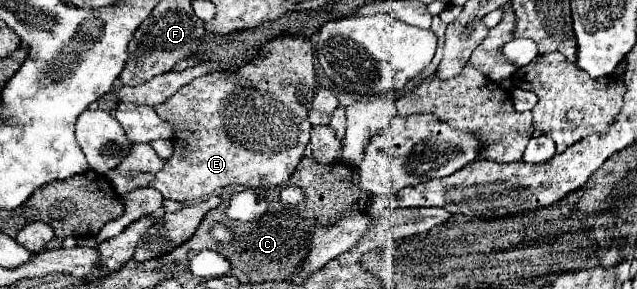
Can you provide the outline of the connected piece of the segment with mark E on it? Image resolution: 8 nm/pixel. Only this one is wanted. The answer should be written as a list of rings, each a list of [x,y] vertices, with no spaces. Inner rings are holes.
[[[302,35],[274,37],[268,43],[268,49],[262,49],[258,57],[250,59],[232,75],[210,73],[180,87],[166,103],[154,107],[160,119],[174,125],[174,135],[170,139],[174,145],[174,155],[164,159],[162,171],[154,173],[148,187],[158,189],[164,199],[182,203],[202,201],[226,185],[268,189],[286,183],[304,157],[304,149],[310,141],[312,125],[308,121],[308,107],[318,87],[320,85],[314,75],[312,43]]]

